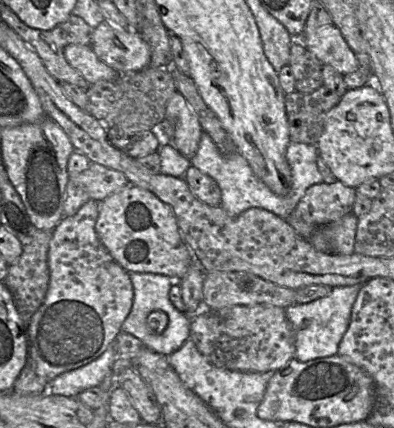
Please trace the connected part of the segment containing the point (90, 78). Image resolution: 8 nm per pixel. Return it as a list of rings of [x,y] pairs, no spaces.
[[[69,44],[64,54],[90,85],[101,80],[115,80],[122,74],[100,60],[90,45]]]

